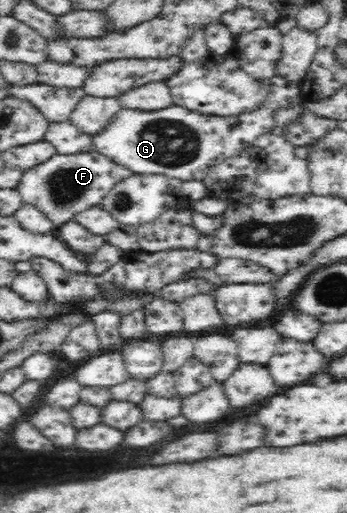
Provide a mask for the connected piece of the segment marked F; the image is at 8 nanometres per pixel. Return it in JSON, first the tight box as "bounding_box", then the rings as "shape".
{"bounding_box":[17,151,133,228],"shape":[[[97,151],[85,154],[55,154],[47,162],[27,169],[17,191],[23,195],[23,202],[37,205],[58,228],[72,221],[80,212],[101,206],[107,193],[129,176],[133,176],[131,169]]]}

